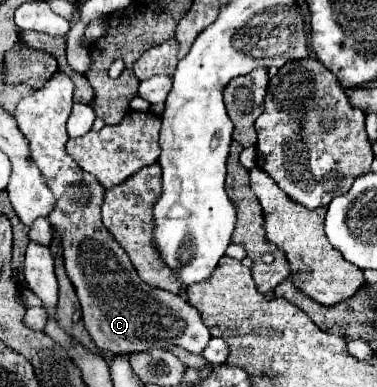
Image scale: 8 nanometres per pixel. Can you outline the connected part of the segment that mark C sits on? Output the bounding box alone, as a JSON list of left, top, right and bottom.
[16,72,210,356]

